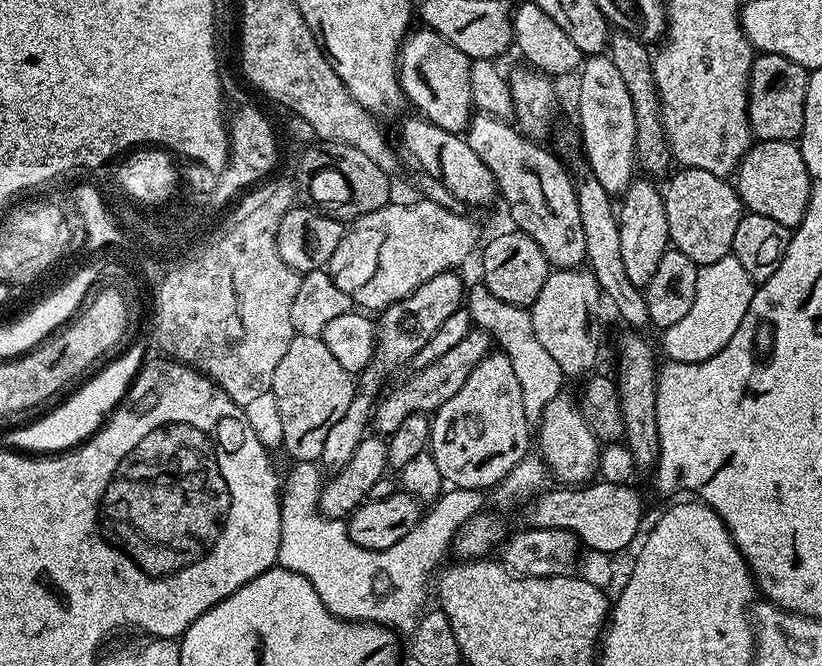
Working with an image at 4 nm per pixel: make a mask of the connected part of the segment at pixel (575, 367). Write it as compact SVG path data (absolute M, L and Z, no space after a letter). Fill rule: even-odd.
M587 267L557 268L549 271L546 278L546 286L542 286L538 298L530 306L532 321L534 322L534 334L542 347L562 366L565 377L580 376L584 378L593 371L596 359L600 356L600 300L602 293L594 274Z

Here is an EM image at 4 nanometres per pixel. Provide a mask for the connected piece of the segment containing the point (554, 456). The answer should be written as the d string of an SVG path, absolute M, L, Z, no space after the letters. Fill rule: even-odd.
M561 394L546 402L546 410L542 410L538 427L540 427L539 459L543 460L545 469L551 475L553 472L560 479L557 481L561 485L584 486L597 475L602 444L590 430L575 395Z

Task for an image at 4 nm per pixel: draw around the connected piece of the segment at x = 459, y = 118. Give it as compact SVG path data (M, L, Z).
M413 31L400 45L398 75L400 91L417 108L419 115L442 130L460 134L471 123L474 109L470 98L470 66L472 61L458 46L450 46L446 38L434 31Z

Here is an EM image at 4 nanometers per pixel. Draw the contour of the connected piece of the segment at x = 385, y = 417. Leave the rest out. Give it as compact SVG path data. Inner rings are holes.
M473 330L470 334L466 334L466 338L462 338L462 342L458 342L447 354L442 354L438 362L430 362L430 366L413 371L411 373L413 376L405 384L398 385L388 397L385 395L375 405L370 417L375 431L381 437L391 438L410 414L434 413L444 402L449 401L454 394L458 393L462 384L470 377L471 371L482 362L484 356L488 355L493 344L494 341L487 332Z

